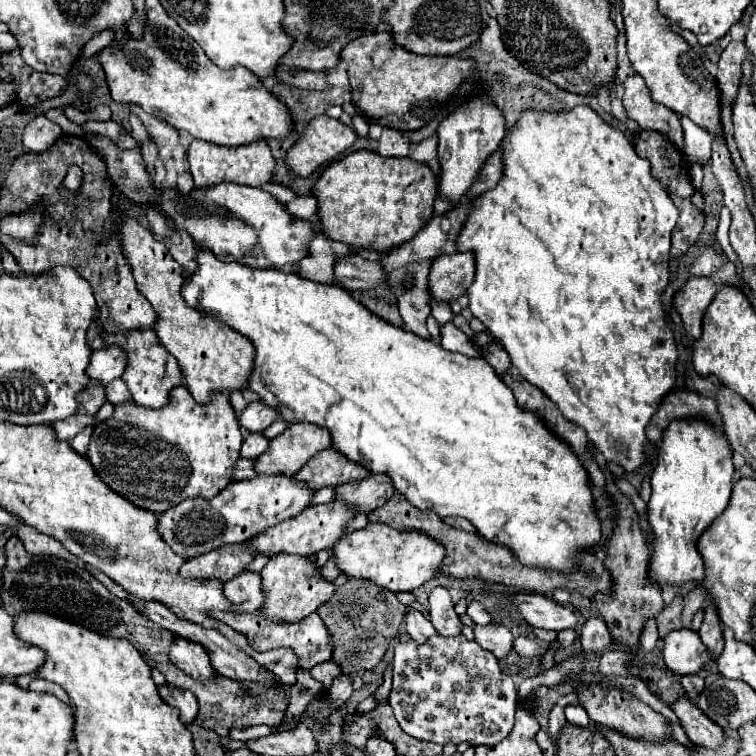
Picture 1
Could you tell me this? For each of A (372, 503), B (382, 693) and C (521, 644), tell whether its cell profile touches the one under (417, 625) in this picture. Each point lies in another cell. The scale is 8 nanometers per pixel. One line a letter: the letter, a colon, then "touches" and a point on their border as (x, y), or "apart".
A: apart
B: apart
C: apart

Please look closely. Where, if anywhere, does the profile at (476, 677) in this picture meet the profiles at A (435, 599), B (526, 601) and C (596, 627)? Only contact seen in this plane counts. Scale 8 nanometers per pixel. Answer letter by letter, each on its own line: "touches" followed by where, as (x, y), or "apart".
A: touches (449, 636)
B: apart
C: apart

